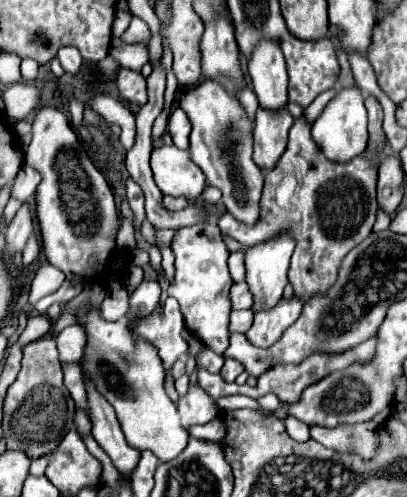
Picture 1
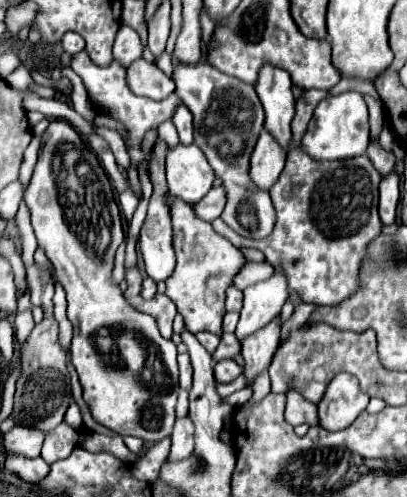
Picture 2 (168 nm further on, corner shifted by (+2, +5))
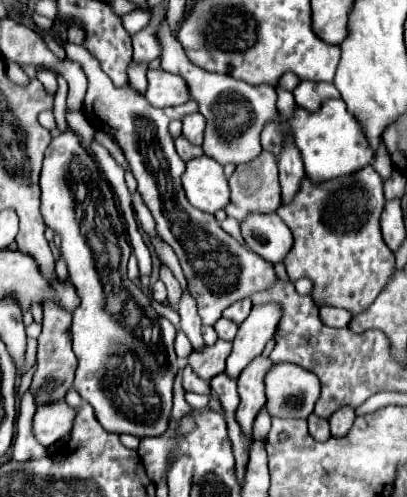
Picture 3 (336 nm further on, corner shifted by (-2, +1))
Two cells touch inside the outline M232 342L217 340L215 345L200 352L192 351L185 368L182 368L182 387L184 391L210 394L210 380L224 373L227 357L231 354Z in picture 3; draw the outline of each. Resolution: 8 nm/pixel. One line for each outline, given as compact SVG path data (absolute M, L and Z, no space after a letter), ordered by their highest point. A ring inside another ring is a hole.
M217 340L215 345L205 346L203 351L192 351L187 364L193 368L195 374L200 375L201 379L210 382L215 375L225 372L226 360L231 351L232 342Z
M186 364L185 368L182 368L182 387L184 391L199 393L199 394L210 394L210 382L201 379L200 375L195 374L193 368Z

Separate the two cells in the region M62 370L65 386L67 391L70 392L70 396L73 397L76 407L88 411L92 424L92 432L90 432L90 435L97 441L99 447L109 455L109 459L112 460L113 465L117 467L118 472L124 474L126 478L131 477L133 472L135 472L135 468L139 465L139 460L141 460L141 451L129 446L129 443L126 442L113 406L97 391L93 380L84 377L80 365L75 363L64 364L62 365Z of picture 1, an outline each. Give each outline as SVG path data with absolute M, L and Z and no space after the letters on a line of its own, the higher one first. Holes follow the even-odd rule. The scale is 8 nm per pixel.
M68 363L62 365L62 370L65 386L67 391L70 392L70 396L73 397L76 407L87 411L86 390L83 383L84 375L82 367L75 363Z
M84 377L86 404L92 424L92 438L109 455L118 472L129 478L141 460L141 451L129 446L113 406L105 400L92 379Z

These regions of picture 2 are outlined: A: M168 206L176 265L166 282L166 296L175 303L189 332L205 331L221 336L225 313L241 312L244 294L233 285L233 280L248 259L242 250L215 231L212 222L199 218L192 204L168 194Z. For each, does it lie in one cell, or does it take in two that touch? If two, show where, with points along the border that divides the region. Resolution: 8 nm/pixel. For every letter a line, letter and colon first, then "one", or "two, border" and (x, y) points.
A: two, border (232, 284), (225, 292), (226, 311)

